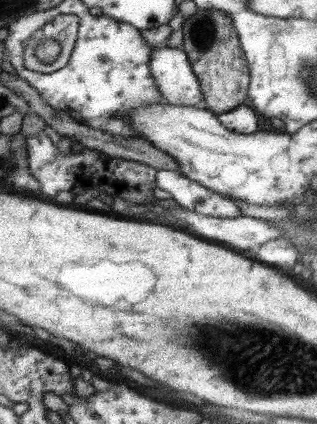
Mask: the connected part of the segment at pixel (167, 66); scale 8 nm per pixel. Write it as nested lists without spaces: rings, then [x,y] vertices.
[[[176,45],[156,48],[151,54],[150,66],[165,103],[195,106],[203,100],[201,82],[183,48]]]

